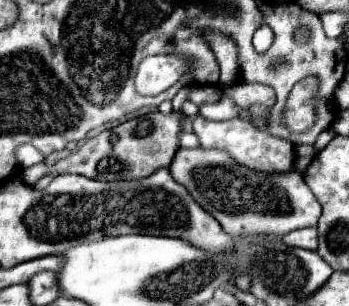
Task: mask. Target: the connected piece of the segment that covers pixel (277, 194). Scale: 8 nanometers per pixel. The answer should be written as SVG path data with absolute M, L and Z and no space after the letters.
M181 148L169 170L173 178L191 192L197 204L211 212L211 216L215 216L223 230L231 236L285 236L291 230L315 226L321 216L319 202L307 188L303 174L295 170L255 172L237 164L225 150L217 148Z

